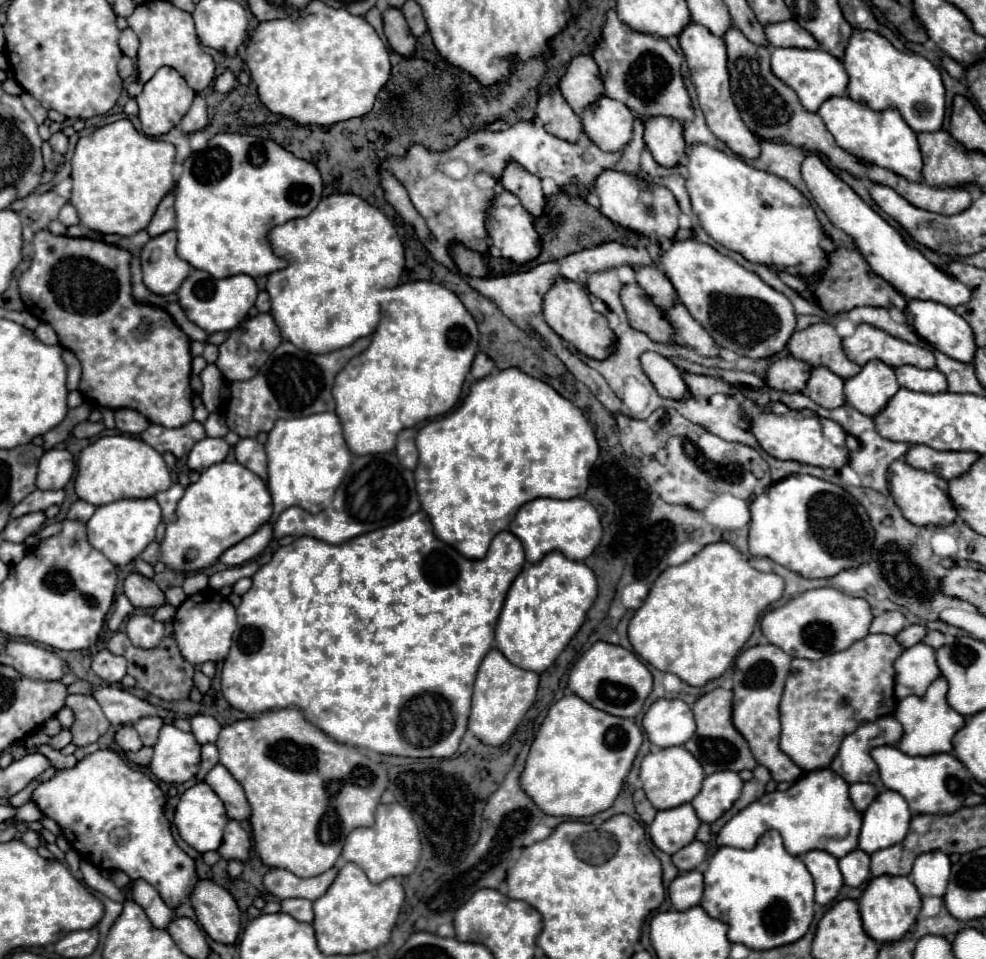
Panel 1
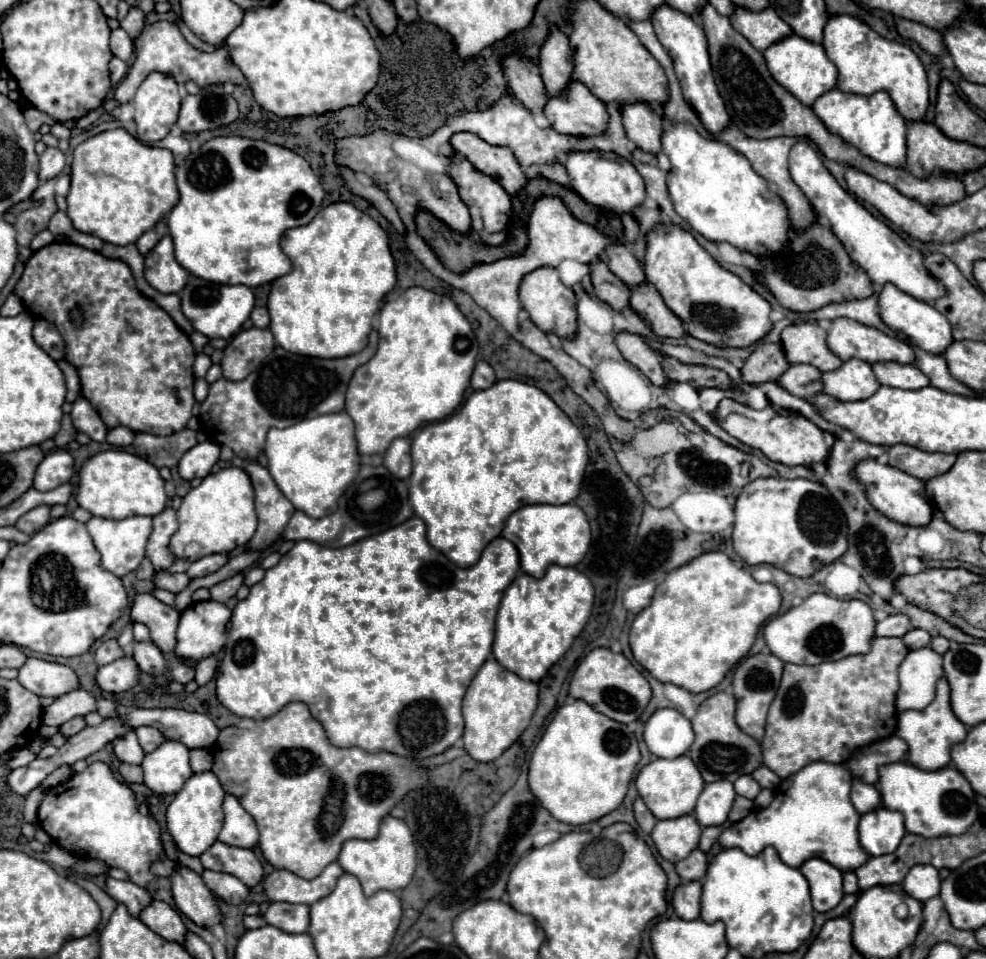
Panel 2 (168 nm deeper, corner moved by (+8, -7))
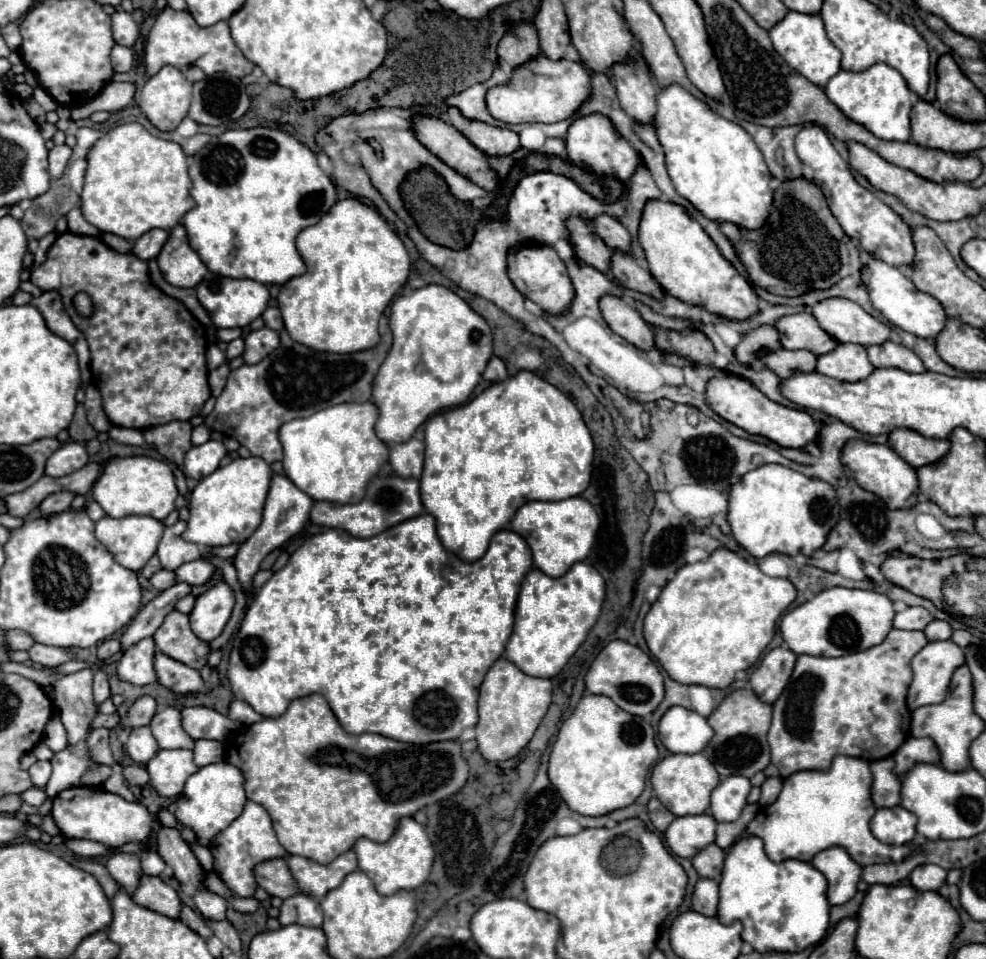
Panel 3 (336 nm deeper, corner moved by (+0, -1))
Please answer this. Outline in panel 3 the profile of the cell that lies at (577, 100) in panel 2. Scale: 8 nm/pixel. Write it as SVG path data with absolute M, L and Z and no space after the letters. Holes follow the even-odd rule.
M538 54L538 58L530 58L530 62L516 66L506 84L498 84L486 92L486 108L496 120L506 124L558 122L572 116L588 98L588 92L590 74L582 66L582 62L568 58L552 60L544 54Z

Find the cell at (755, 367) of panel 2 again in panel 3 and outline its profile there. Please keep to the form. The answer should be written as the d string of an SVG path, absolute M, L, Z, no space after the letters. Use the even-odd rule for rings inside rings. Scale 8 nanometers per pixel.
M758 326L742 336L740 344L734 348L734 356L740 364L754 364L758 360L760 350L776 350L780 348L780 334L774 326Z

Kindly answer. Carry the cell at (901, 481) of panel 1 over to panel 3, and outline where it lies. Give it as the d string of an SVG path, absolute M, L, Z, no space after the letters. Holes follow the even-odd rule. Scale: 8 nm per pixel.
M850 440L846 442L846 446L842 446L840 460L864 490L870 490L872 494L880 496L890 508L912 508L918 502L916 470L908 462L898 458L898 454L890 450L890 446L870 444L864 440Z

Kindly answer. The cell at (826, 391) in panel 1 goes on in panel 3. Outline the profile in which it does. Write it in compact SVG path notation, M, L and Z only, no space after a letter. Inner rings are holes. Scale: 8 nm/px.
M762 350L760 362L776 372L780 378L790 378L796 372L814 372L816 370L816 354L808 350Z

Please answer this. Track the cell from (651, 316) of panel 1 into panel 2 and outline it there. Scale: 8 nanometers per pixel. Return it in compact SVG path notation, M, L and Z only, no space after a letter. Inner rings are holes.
M596 260L592 266L592 284L596 296L610 304L616 312L626 312L630 308L630 288L618 280L602 260Z

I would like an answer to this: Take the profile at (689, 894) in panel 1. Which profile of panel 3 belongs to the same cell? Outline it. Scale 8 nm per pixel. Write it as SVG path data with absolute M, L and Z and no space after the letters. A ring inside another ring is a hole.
M700 878L694 894L692 894L692 908L706 916L716 916L718 912L718 882Z

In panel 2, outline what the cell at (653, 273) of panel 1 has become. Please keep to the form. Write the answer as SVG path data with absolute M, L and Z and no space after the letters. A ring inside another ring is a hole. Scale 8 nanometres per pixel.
M608 246L604 252L606 264L610 272L614 272L626 286L638 288L638 284L646 284L646 274L640 266L640 262L628 252L626 246Z

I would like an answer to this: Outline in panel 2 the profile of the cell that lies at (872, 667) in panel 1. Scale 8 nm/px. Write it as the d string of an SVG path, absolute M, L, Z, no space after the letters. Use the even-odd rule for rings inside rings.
M874 638L868 654L848 656L836 662L822 662L818 666L786 664L780 688L768 712L766 736L762 740L764 766L768 766L780 778L788 778L816 760L842 764L854 750L892 736L896 732L894 698L898 692L898 666L906 654L908 648L902 644L902 638Z

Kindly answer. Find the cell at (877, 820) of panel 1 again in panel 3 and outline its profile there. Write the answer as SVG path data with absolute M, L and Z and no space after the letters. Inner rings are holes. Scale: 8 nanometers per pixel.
M894 806L894 808L880 808L876 810L870 828L872 834L884 842L884 844L906 844L912 842L916 836L916 816L912 812L908 812L902 806Z

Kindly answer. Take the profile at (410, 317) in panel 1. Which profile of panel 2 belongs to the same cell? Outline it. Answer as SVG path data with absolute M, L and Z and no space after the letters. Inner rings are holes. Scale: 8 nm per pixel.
M408 288L396 300L384 302L378 322L378 350L370 362L356 368L346 390L346 414L356 426L358 454L384 454L394 438L410 436L426 422L444 420L462 402L462 394L470 384L470 374L476 364L478 344L470 322L448 296L438 296L424 288Z

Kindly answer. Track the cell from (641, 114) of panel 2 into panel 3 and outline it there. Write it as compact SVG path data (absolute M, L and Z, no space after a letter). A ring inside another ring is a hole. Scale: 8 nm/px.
M630 54L624 62L614 64L610 68L610 80L626 114L636 122L652 124L656 114L656 88L638 56Z

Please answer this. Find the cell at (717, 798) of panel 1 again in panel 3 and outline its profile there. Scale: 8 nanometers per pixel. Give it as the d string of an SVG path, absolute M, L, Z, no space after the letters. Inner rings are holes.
M724 778L716 790L712 792L712 816L718 822L732 822L738 820L742 808L746 806L746 798L750 792L750 780L748 778Z

